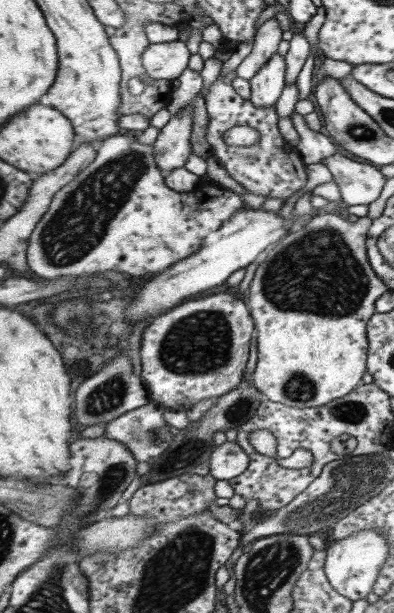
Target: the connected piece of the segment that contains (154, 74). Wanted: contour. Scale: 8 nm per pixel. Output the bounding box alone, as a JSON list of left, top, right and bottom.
[142,40,192,81]

